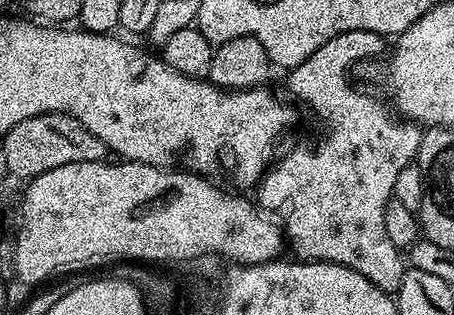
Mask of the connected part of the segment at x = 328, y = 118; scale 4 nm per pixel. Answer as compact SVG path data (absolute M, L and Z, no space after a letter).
M364 30L341 32L341 36L325 40L325 44L321 44L321 48L317 48L309 60L297 64L286 75L286 93L296 103L304 102L319 117L323 135L316 140L315 146L295 146L284 158L279 156L272 161L267 173L257 183L257 202L262 209L277 216L289 243L289 250L295 253L292 255L296 259L332 262L353 268L353 272L361 272L361 276L365 276L365 280L377 288L394 295L401 288L405 258L385 232L385 204L395 193L401 168L416 161L423 130L416 123L396 116L392 107L386 101L383 103L377 95L367 90L358 90L351 83L351 69L366 58L377 57L383 50L383 42L385 38L382 34Z

